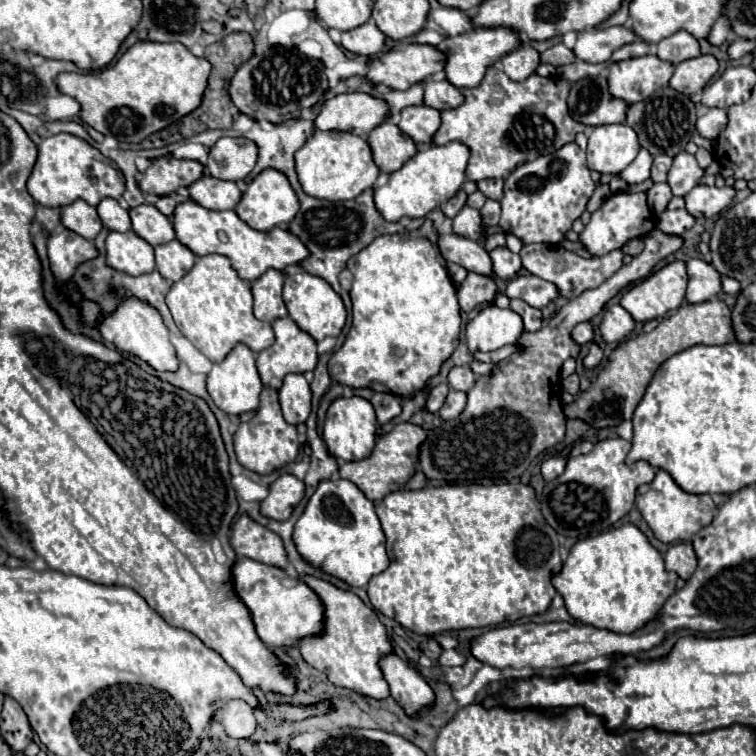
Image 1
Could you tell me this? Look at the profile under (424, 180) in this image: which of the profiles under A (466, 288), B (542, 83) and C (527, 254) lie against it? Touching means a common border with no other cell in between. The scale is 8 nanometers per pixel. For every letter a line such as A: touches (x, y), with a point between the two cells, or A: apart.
A: apart
B: touches (462, 144)
C: apart

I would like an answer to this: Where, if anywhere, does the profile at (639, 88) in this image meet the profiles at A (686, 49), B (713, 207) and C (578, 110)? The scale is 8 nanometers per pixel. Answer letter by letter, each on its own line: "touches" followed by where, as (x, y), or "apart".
A: touches (665, 60)
B: apart
C: touches (611, 94)

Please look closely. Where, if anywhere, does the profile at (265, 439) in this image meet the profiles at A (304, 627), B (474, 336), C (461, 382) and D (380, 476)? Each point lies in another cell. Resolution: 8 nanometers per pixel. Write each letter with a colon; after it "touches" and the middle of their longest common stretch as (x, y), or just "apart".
A: apart
B: apart
C: apart
D: apart

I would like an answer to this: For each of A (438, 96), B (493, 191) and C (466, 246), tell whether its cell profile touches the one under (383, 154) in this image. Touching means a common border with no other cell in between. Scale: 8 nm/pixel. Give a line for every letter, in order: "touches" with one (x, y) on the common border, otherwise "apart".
A: apart
B: apart
C: apart

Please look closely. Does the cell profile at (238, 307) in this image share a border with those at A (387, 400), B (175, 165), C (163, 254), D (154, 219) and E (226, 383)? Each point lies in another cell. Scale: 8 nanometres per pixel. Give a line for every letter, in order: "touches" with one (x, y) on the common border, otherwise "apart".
A: apart
B: apart
C: touches (186, 273)
D: apart
E: touches (234, 347)

